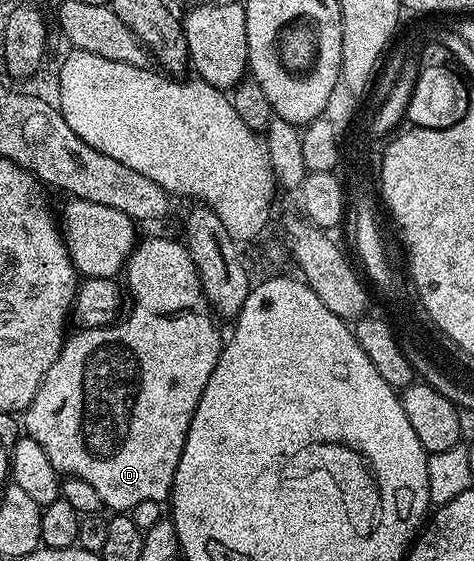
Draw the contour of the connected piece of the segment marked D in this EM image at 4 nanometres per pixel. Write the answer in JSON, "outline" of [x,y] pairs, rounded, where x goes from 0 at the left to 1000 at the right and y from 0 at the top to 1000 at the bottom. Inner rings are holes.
{"outline":[[[316,421],[302,435],[297,430],[274,451],[272,463],[266,465],[264,492],[262,506],[272,526],[276,520],[291,533],[283,542],[283,551],[274,556],[274,565],[270,565],[270,556],[270,561],[255,574],[211,585],[175,583],[173,592],[160,594],[158,599],[154,594],[133,611],[131,629],[122,633],[122,642],[110,645],[101,667],[93,667],[76,709],[57,724],[51,736],[51,747],[55,747],[55,756],[51,749],[53,775],[68,779],[76,788],[84,788],[93,809],[101,809],[101,824],[110,824],[114,836],[133,850],[177,852],[177,859],[188,859],[203,872],[203,881],[211,881],[217,900],[226,907],[234,906],[230,911],[241,916],[266,916],[276,906],[295,902],[295,895],[312,895],[314,891],[342,895],[361,882],[367,847],[380,824],[380,809],[388,809],[388,788],[397,781],[397,759],[405,759],[409,733],[430,702],[430,688],[439,688],[439,674],[447,674],[447,660],[456,660],[460,633],[468,629],[473,619],[473,592],[468,599],[466,588],[460,586],[458,574],[462,576],[462,572],[456,569],[443,540],[435,535],[435,526],[426,522],[426,504],[418,494],[414,474],[382,426],[357,428],[350,421]]]}

